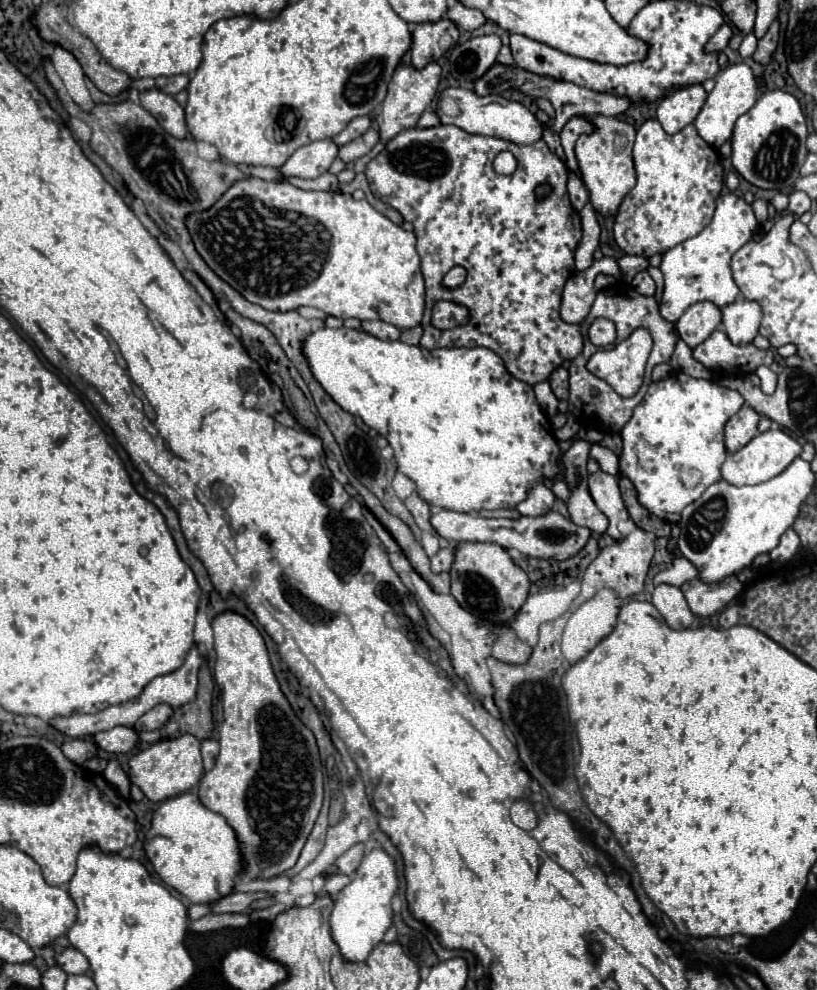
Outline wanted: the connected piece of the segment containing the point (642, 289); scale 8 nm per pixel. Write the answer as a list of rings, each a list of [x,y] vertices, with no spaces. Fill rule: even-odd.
[[[647,271],[637,273],[631,285],[633,285],[633,289],[635,289],[637,293],[641,293],[641,295],[645,295],[645,297],[653,297],[653,295],[655,295],[655,281],[651,279],[651,275],[649,275]]]

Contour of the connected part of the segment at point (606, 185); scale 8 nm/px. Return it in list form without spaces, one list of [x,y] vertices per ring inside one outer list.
[[[593,115],[587,117],[593,123],[593,133],[581,135],[575,145],[575,155],[579,161],[581,177],[585,187],[589,189],[589,199],[595,211],[601,215],[615,215],[623,197],[635,187],[635,167],[633,167],[633,141],[635,127],[627,121],[619,121],[617,117]]]

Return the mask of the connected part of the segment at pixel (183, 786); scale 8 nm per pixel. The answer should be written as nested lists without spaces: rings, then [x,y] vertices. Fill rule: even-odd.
[[[181,735],[175,739],[161,739],[149,749],[139,751],[129,759],[129,779],[139,785],[149,801],[163,801],[195,787],[203,775],[201,763],[201,743],[193,735]]]

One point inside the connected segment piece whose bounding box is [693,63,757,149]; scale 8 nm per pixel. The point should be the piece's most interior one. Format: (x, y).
(735, 90)

